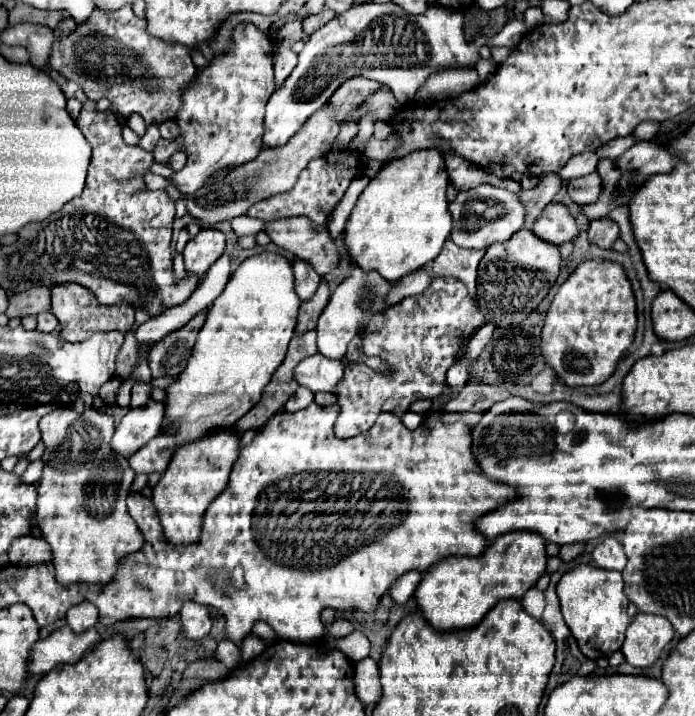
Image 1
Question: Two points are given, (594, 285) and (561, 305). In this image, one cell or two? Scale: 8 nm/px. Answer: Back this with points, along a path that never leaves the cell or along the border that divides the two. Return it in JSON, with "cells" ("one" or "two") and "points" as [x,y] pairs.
{"cells":"one","points":[[562,301]]}

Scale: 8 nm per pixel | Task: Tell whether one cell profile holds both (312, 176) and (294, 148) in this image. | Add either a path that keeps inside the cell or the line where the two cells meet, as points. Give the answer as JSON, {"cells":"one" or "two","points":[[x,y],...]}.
{"cells":"two","points":[[263,200],[291,190],[296,185],[296,182],[298,182],[298,178],[304,171],[304,168],[307,168],[313,159],[328,155],[331,151]]}

